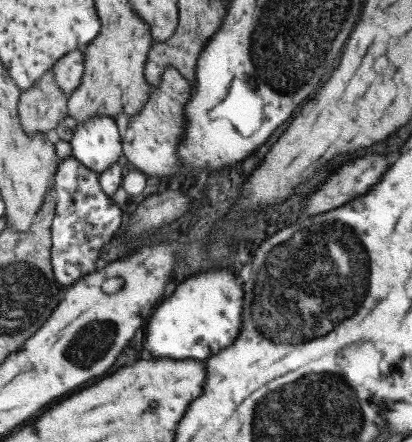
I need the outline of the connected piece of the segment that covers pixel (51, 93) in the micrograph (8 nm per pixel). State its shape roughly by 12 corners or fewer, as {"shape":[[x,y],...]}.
{"shape":[[45,72],[20,91],[17,116],[25,134],[55,129],[67,95]]}

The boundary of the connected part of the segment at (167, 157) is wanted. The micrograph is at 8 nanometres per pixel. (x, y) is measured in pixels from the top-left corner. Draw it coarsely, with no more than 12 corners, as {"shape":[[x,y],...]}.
{"shape":[[173,67],[136,115],[114,118],[122,154],[173,176],[192,85]]}

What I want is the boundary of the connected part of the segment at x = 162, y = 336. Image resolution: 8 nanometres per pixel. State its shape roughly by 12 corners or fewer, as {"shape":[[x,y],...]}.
{"shape":[[229,270],[195,274],[161,302],[143,348],[203,360],[241,328]]}

